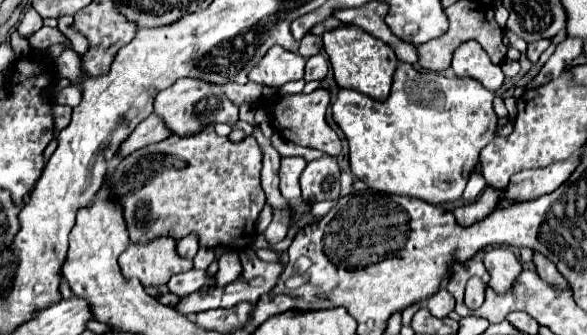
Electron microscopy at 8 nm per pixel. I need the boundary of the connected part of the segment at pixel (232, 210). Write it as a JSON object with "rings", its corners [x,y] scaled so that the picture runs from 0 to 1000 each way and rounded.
{"rings":[[[353,376],[353,388],[332,406],[288,406],[271,430],[230,448],[179,525],[175,561],[182,561],[193,585],[193,603],[206,615],[223,728],[250,728],[271,704],[308,716],[319,699],[336,699],[342,740],[394,734],[397,746],[411,746],[424,740],[438,710],[434,663],[451,609],[451,579],[441,531],[445,478],[448,460],[431,406],[400,430],[390,412],[373,406],[363,376]]]}

